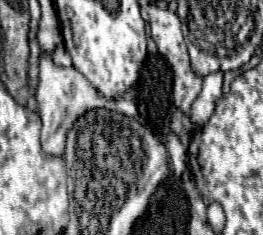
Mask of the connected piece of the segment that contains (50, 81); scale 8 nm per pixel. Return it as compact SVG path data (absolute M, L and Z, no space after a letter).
M41 56L41 72L39 72L39 86L37 86L37 102L39 102L39 116L43 120L43 130L41 130L41 146L43 152L49 156L63 156L65 152L65 140L67 140L67 132L73 128L73 124L77 122L77 118L81 118L83 114L87 114L93 108L107 108L107 110L115 110L121 112L121 104L119 100L113 98L105 98L103 94L99 94L89 82L87 78L77 72L75 68L57 68L51 60L51 56Z

